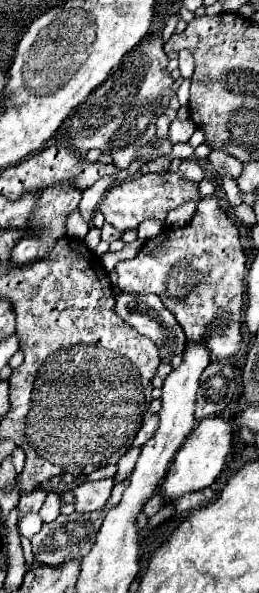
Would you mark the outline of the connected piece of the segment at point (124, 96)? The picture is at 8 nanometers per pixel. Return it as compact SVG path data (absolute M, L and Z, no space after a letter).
M160 35L144 37L126 57L120 67L82 103L70 117L72 147L86 155L90 149L100 149L114 157L118 169L126 169L132 163L134 153L152 141L156 133L156 115L164 115L170 105L170 91L174 79L166 65L164 39Z

